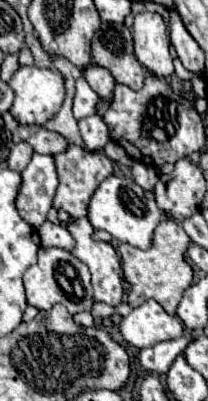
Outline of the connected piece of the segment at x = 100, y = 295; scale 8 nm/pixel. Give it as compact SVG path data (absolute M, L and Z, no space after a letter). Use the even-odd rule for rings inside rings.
M87 217L71 221L67 225L69 233L77 241L71 251L77 259L81 259L91 271L93 297L95 301L105 301L109 305L117 305L123 299L121 289L121 261L117 251L103 241L93 241L93 225Z

